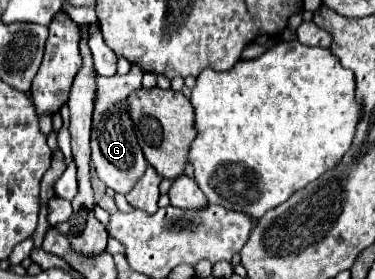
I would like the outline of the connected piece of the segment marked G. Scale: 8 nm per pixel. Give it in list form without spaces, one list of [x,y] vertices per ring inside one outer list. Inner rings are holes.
[[[131,64],[129,74],[101,78],[97,76],[97,98],[93,112],[93,132],[91,132],[91,162],[97,170],[97,176],[105,182],[105,186],[113,188],[117,194],[127,194],[133,184],[145,174],[147,160],[143,158],[141,146],[137,142],[133,122],[127,114],[127,96],[141,86],[143,72],[137,64]]]

